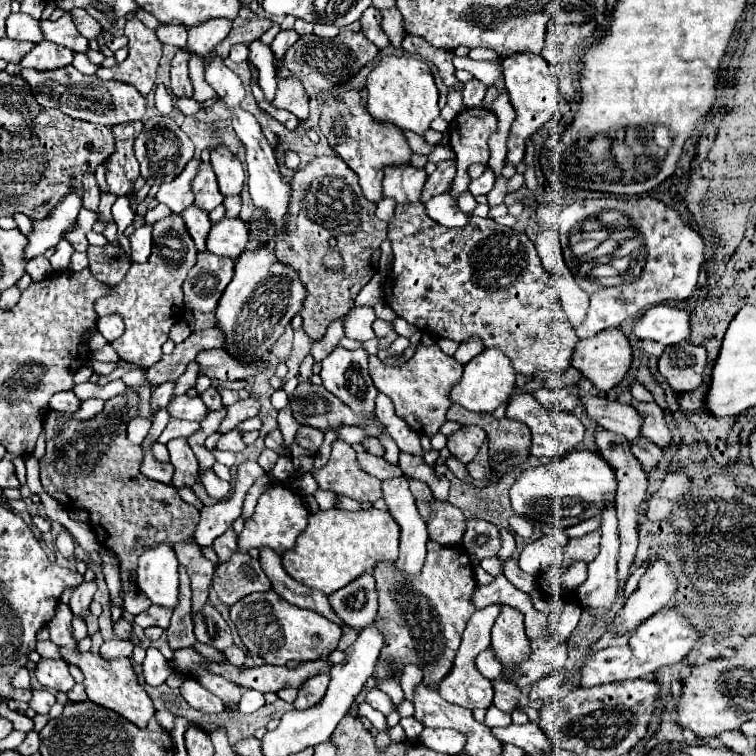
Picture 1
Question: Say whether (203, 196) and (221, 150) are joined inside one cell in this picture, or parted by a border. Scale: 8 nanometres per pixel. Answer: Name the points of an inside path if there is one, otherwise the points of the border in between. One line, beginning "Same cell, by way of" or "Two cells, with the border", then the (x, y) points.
Two cells, with the border (210, 162), (218, 180), (218, 187), (225, 198)

